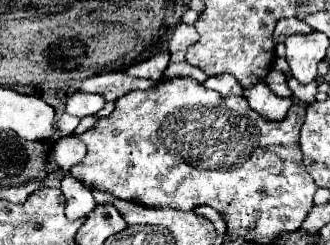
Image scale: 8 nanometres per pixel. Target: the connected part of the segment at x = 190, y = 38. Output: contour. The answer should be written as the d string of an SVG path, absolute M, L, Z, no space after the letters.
M180 24L170 40L170 52L180 52L180 50L188 50L192 44L196 44L200 40L200 34L196 32L194 26L188 24Z

